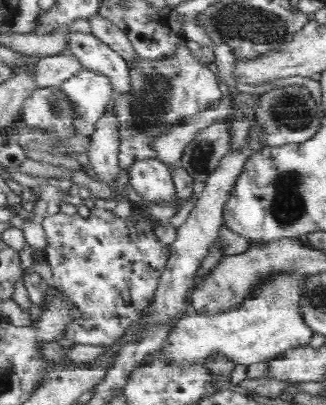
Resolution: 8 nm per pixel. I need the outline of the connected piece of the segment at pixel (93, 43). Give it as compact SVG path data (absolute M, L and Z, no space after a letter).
M69 32L69 39L71 44L66 52L79 57L83 68L99 71L111 77L113 98L119 93L129 92L128 64L117 51L92 33Z

